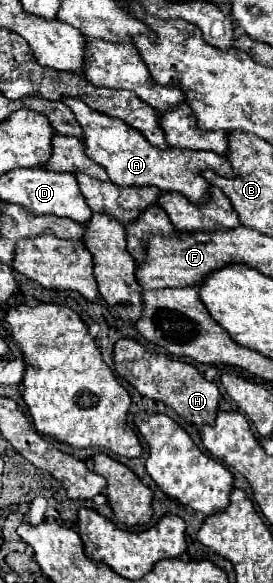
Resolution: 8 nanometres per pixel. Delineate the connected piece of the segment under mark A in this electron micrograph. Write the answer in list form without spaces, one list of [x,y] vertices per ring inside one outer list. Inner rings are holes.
[[[76,98],[64,100],[68,104],[78,120],[78,124],[84,128],[84,144],[86,154],[106,168],[110,180],[116,186],[130,186],[130,188],[142,188],[142,186],[156,186],[162,192],[180,192],[194,204],[206,204],[208,202],[208,188],[212,188],[204,178],[202,170],[214,170],[220,176],[234,176],[234,170],[226,156],[216,156],[214,152],[194,152],[194,150],[180,150],[180,148],[166,148],[158,150],[140,136],[132,126],[124,124],[122,120],[116,120],[112,116],[104,116],[102,112],[96,112],[88,108],[84,102]]]

